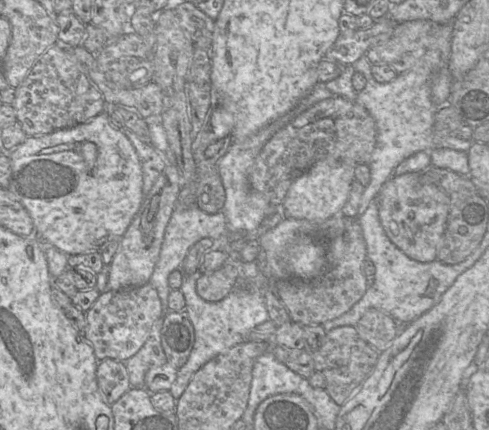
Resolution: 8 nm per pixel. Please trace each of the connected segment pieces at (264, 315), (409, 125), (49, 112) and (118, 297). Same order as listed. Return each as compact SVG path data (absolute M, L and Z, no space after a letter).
M198 274L184 275L183 283L179 288L186 300L185 310L194 326L195 343L187 362L178 369L178 376L170 389L176 400L184 393L194 374L207 362L235 345L248 341L249 332L269 320L264 292L267 287L272 287L272 283L267 276L239 281L235 288L218 302L208 302L198 294L197 276Z
M366 54L354 64L354 69L362 73L366 86L358 92L356 102L363 106L373 117L377 128L377 142L371 155L369 168L371 179L363 194L373 183L373 191L380 191L383 184L394 173L394 169L406 158L420 151L448 148L468 152L473 140L461 140L452 135L437 137L434 133L434 116L438 107L431 98L431 81L444 67L443 60L435 65L421 65L420 61L410 70L397 75L389 83L379 83L373 77L371 62Z
M61 43L50 46L39 57L23 82L15 88L15 98L11 105L15 109L17 121L20 122L27 136L43 135L69 128L87 122L105 110L102 93L86 76L71 48Z
M149 282L122 290L108 290L85 312L85 339L93 347L98 361L113 359L124 362L135 355L147 341L153 324L160 317L162 304L157 290Z

